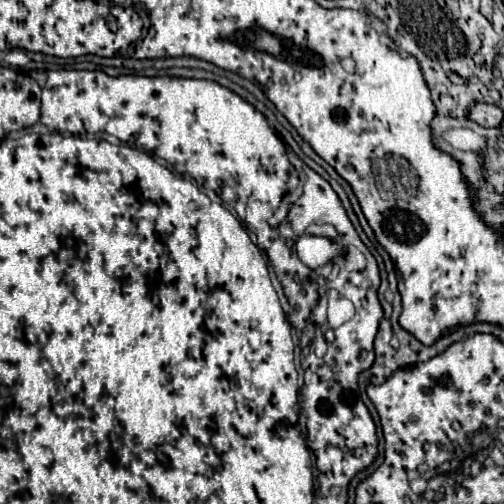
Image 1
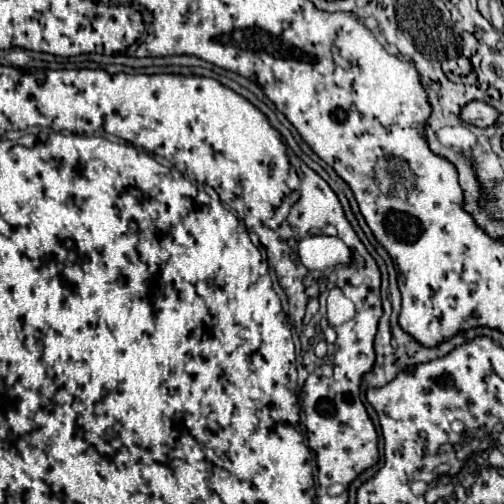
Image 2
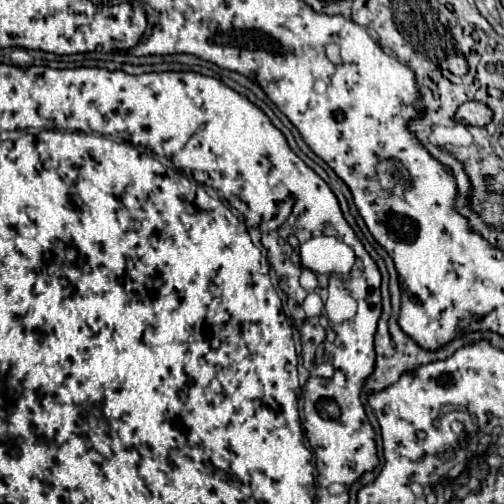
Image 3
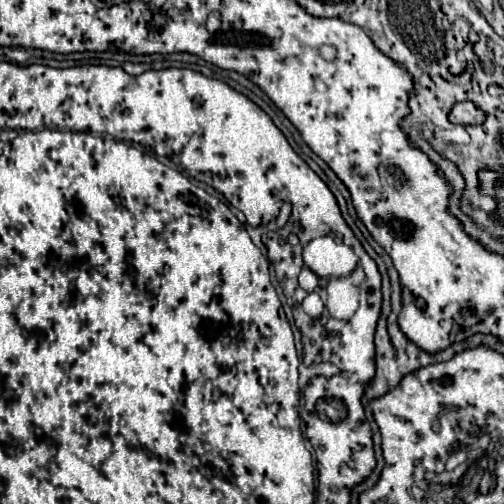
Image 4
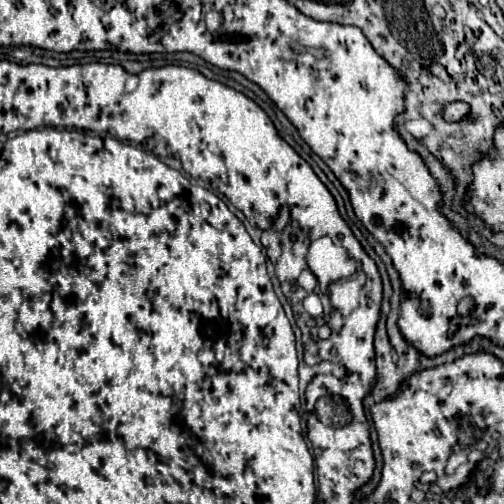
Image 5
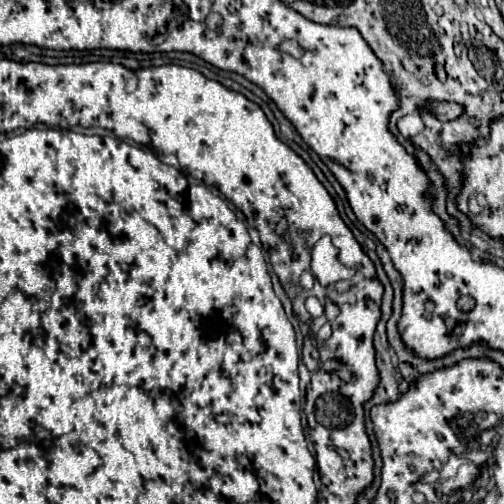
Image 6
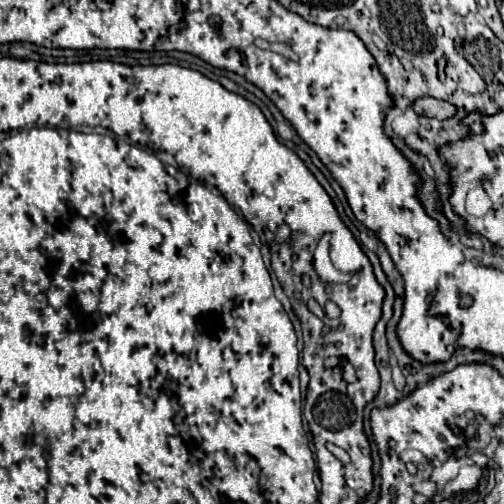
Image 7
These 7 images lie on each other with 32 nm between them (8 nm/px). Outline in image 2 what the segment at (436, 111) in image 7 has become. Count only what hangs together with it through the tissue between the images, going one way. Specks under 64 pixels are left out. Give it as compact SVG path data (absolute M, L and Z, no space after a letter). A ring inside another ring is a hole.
M470 102L470 104L466 104L464 110L462 110L462 118L464 118L466 122L472 122L472 124L480 126L480 128L488 128L488 126L496 124L498 112L496 112L496 108L490 106L490 104Z

